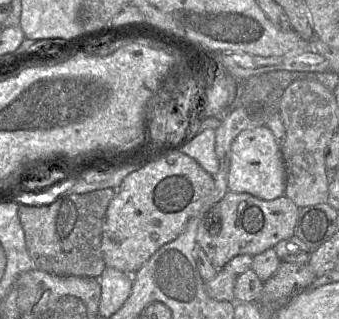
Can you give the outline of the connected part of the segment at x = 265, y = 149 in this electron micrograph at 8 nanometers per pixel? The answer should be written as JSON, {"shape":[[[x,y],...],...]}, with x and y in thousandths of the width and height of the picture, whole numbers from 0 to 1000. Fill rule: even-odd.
{"shape":[[[785,395],[711,411],[678,467],[670,555],[673,599],[735,605],[776,627],[808,627],[841,608],[844,533],[826,445]]]}

